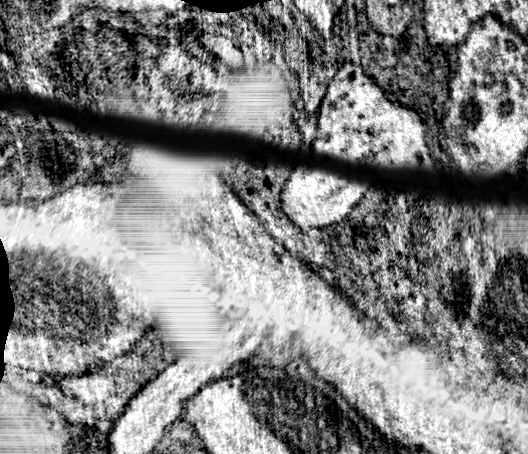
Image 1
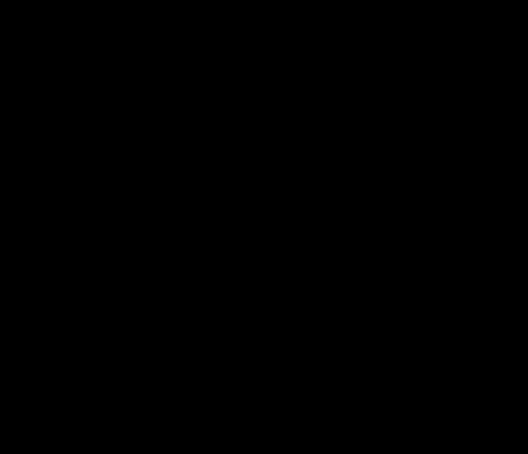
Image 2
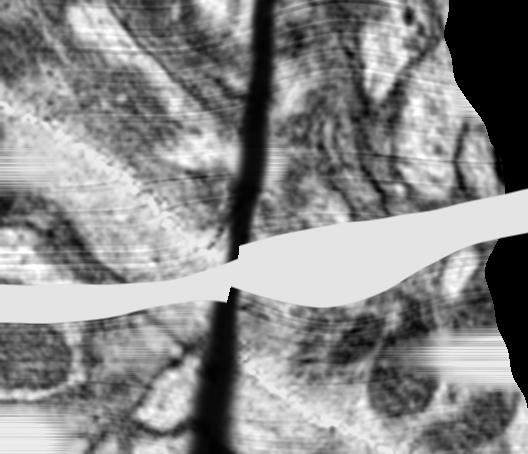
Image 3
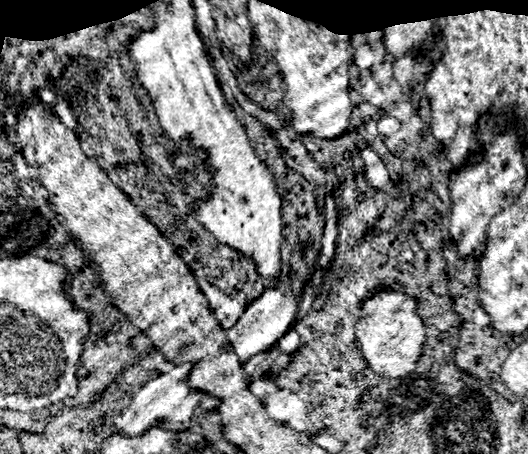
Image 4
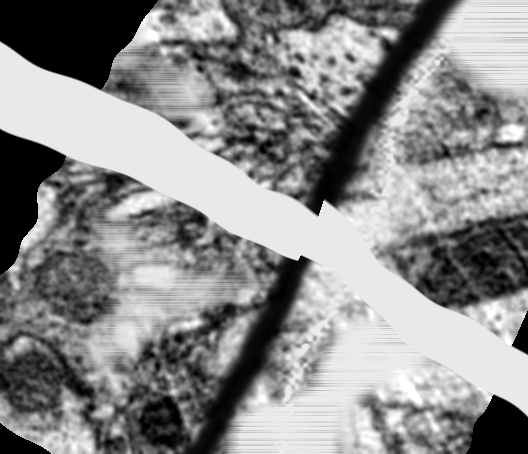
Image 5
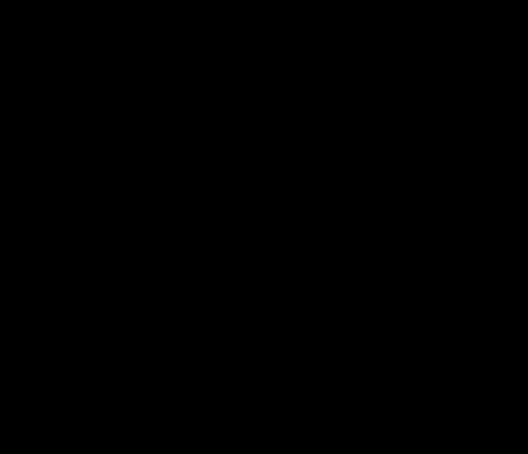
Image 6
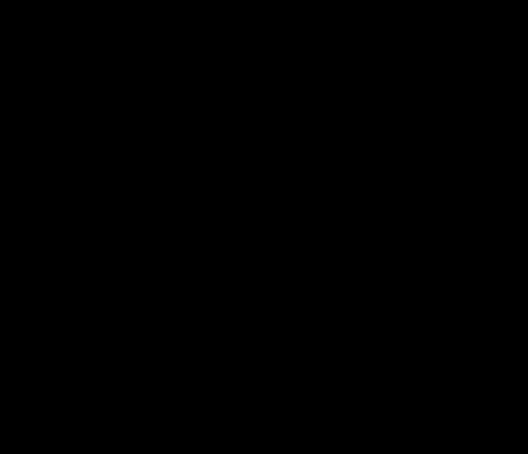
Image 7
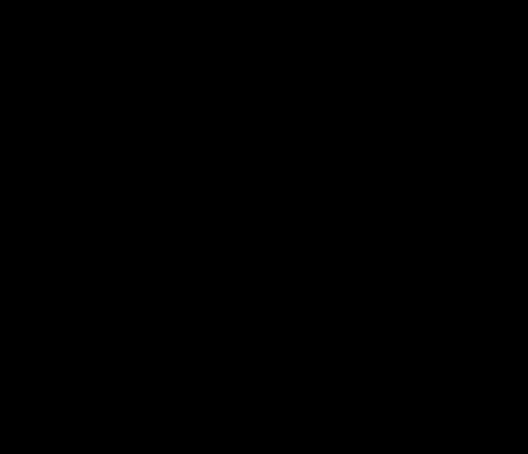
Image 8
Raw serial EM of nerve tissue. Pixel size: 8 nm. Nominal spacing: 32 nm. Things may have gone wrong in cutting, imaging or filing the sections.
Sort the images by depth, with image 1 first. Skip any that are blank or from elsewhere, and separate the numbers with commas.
1, 5, 3, 4

